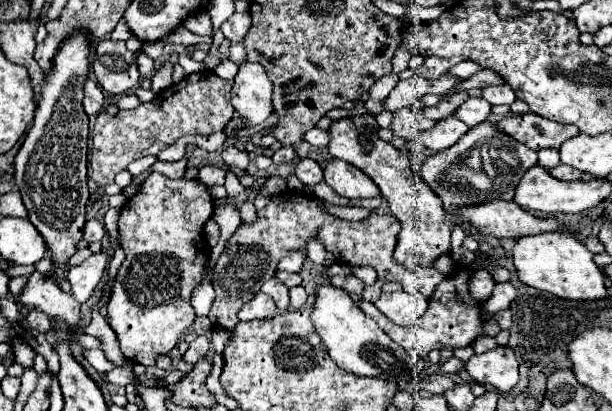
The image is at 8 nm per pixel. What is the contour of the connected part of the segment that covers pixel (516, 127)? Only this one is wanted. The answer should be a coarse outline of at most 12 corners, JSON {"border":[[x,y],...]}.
{"border":[[534,113],[498,119],[496,129],[534,151],[578,133]]}

